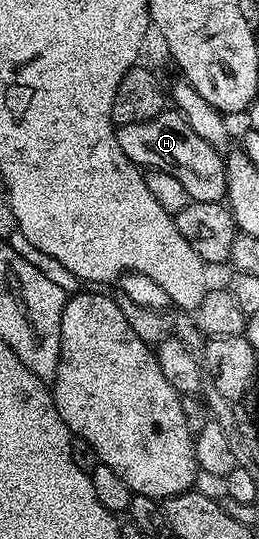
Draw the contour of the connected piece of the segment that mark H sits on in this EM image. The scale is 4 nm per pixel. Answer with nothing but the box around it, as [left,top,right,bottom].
[117,111,227,201]

